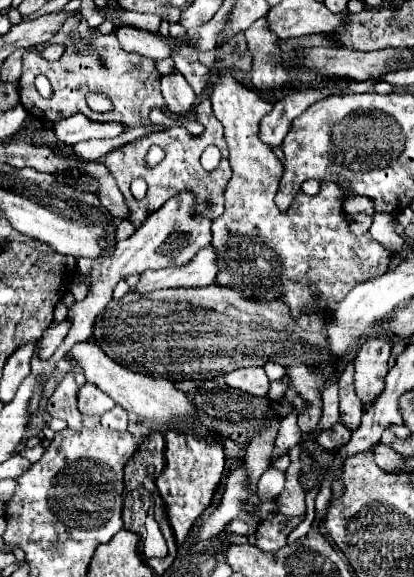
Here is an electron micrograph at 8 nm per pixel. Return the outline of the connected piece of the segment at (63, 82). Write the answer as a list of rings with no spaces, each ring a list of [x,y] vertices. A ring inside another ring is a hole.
[[[86,30],[80,36],[70,36],[60,40],[60,32],[54,36],[52,44],[64,44],[66,50],[60,56],[60,60],[56,62],[48,62],[42,60],[40,54],[28,52],[22,56],[22,76],[18,82],[20,88],[20,104],[26,108],[26,112],[30,112],[32,116],[36,116],[42,122],[56,122],[60,118],[68,118],[76,112],[88,116],[94,122],[122,122],[122,126],[126,126],[126,130],[132,128],[160,128],[160,124],[154,124],[150,120],[150,110],[158,108],[158,110],[166,110],[166,104],[162,102],[162,94],[160,94],[160,74],[156,68],[156,60],[146,58],[138,52],[126,52],[120,44],[114,32],[102,36],[102,38],[90,38],[90,34],[94,34],[94,30]],[[38,74],[44,74],[52,88],[54,88],[54,96],[50,100],[44,100],[34,86],[34,78]],[[88,94],[104,94],[108,96],[108,100],[112,102],[112,110],[108,112],[94,112],[88,104],[86,104],[86,96]]]

